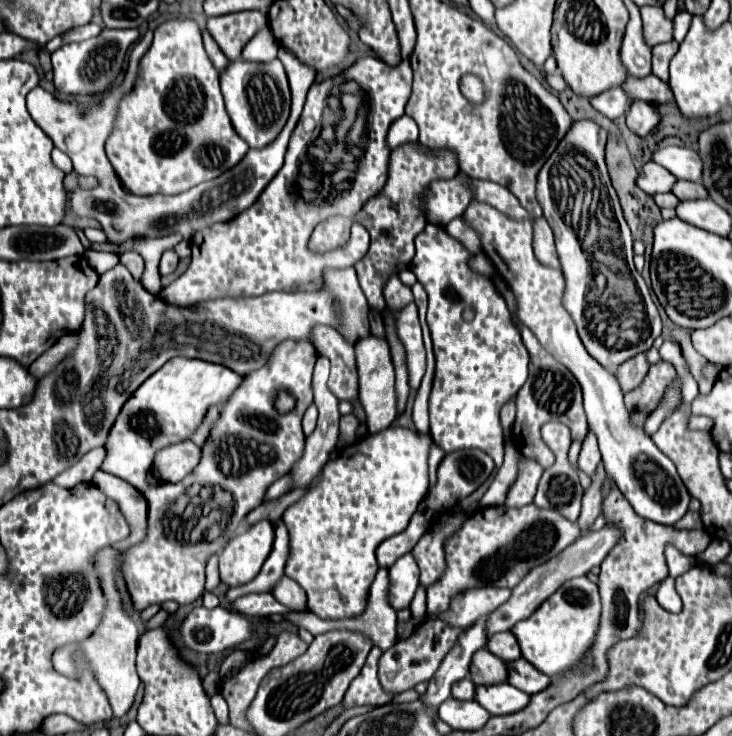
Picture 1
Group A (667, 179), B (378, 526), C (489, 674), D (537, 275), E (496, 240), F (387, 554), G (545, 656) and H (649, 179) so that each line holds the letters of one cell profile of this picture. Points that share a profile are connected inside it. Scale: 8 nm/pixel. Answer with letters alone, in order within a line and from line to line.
A H
B
C
D E
F
G

